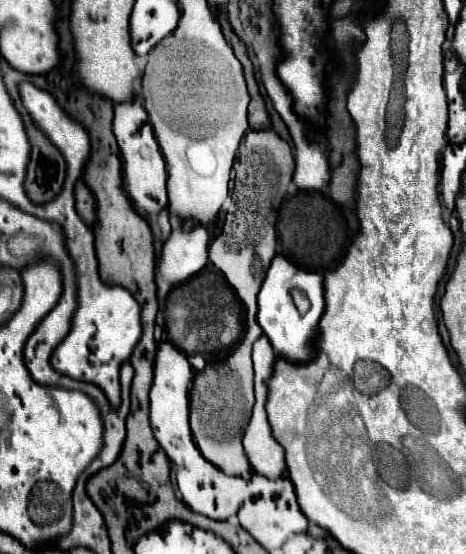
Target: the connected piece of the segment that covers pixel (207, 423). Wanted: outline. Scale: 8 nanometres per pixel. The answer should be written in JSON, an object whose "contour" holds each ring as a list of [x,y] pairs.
{"contour":[[[243,297],[243,301],[247,301],[247,331],[245,331],[243,341],[227,357],[225,363],[211,365],[211,367],[205,367],[203,371],[199,371],[195,375],[195,383],[193,383],[195,387],[191,391],[191,431],[193,431],[193,439],[195,439],[197,447],[199,447],[199,451],[203,453],[203,457],[207,461],[211,461],[223,473],[235,475],[235,477],[251,477],[253,475],[253,469],[251,469],[251,463],[247,461],[247,455],[243,451],[241,439],[243,439],[243,429],[247,427],[249,417],[251,417],[251,409],[253,409],[253,363],[251,363],[251,347],[253,347],[255,339],[259,339],[259,335],[263,335],[261,327],[257,325],[255,303],[251,299],[245,299],[245,297]]]}

